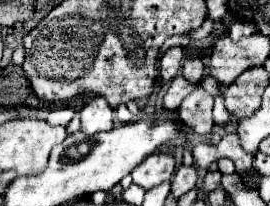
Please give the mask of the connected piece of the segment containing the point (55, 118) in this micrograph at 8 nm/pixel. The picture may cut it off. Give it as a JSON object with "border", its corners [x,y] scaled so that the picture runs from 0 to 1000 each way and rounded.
{"border":[[[196,529],[196,539],[181,539],[174,587],[189,607],[233,607],[233,617],[248,617],[256,587],[270,578],[270,558],[278,558],[270,529]]]}

